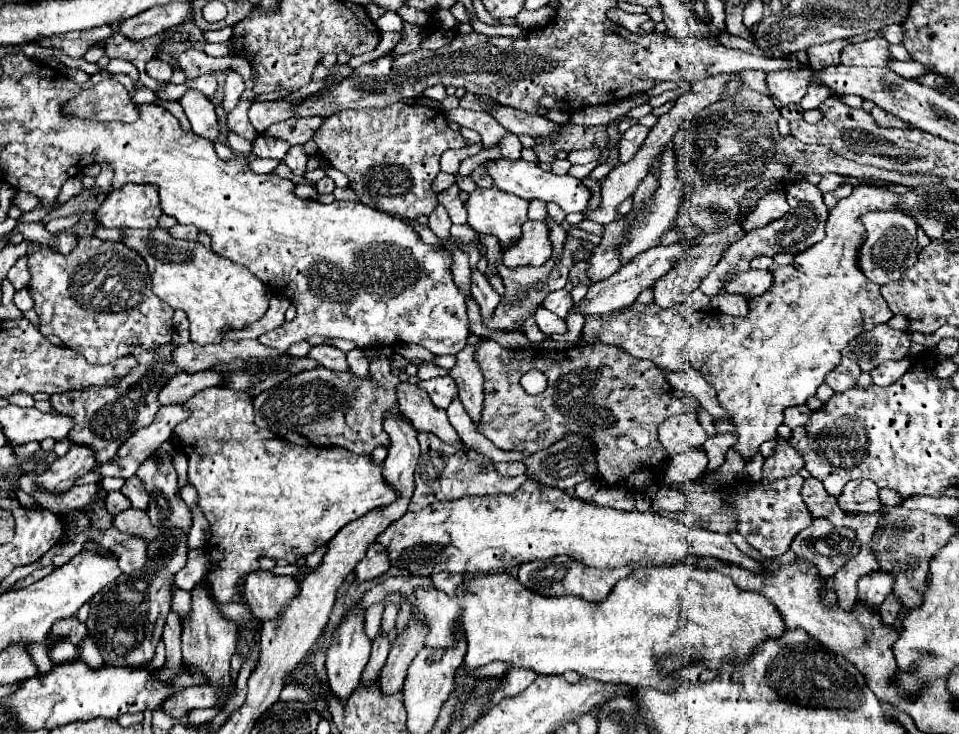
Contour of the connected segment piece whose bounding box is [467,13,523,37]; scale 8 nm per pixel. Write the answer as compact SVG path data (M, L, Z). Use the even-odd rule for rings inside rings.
M467 13L467 17L469 17L471 27L477 33L483 33L483 35L489 35L489 37L501 37L501 35L505 35L505 37L519 37L519 35L523 35L523 29L519 29L515 25L513 27L511 25L489 25L489 23L483 23L481 19L477 19L477 17L473 17L469 13Z

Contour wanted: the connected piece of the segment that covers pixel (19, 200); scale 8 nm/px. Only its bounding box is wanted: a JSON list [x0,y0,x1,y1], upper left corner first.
[15,193,41,211]

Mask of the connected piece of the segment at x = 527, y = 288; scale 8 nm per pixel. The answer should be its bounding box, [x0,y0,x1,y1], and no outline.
[479,234,595,331]

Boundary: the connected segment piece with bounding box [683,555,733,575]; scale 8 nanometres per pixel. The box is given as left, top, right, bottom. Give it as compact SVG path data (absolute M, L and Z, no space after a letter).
M687 555L687 559L683 561L683 563L687 563L687 565L695 565L695 567L699 567L699 569L705 569L705 571L721 571L721 573L731 573L733 571L733 565L729 565L729 563L723 563L723 561L717 561L717 559L713 559L713 557L697 557L697 555Z

